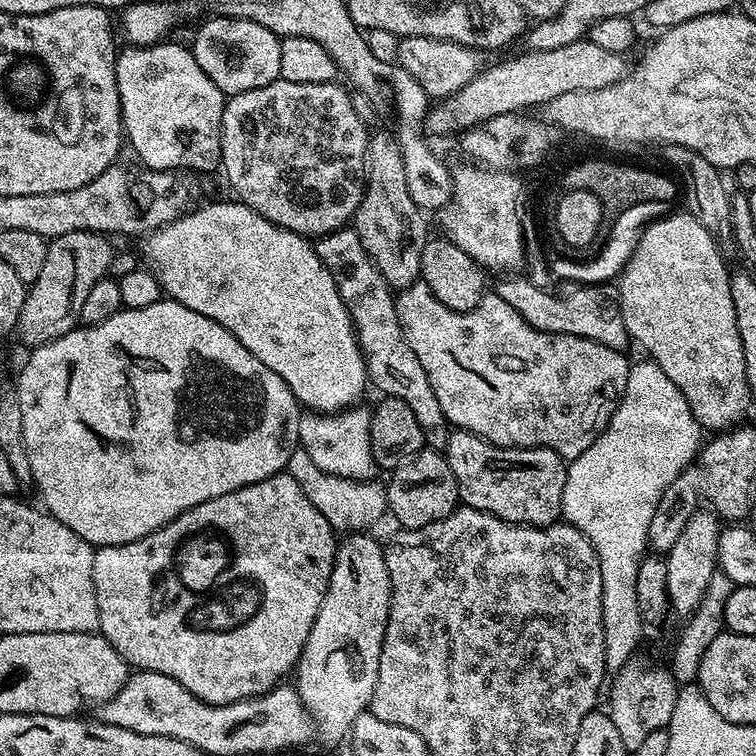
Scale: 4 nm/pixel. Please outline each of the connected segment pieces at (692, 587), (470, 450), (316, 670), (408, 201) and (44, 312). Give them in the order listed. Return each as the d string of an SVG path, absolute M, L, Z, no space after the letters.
M697 510L693 514L690 522L686 522L682 534L678 534L678 542L674 542L674 546L666 554L668 562L666 586L668 587L668 602L673 613L691 614L695 612L713 576L718 572L717 556L722 524L715 511L704 511Z
M452 430L446 449L448 465L456 479L460 499L467 507L489 512L508 524L544 528L562 516L562 490L568 473L566 462L549 448L499 448L472 432Z
M348 534L345 540L343 537L339 541L334 570L330 574L330 586L326 590L326 598L322 598L322 610L318 610L318 618L314 618L310 638L306 638L300 663L294 669L296 693L308 711L315 735L318 740L320 736L324 744L336 744L351 733L358 714L371 705L374 686L378 682L378 658L388 621L392 587L382 544L374 537L364 535L368 534Z
M371 135L367 144L365 185L362 202L352 219L352 228L375 267L394 290L419 281L422 250L430 238L425 213L410 197L406 186L404 156L393 135Z
M71 232L48 240L46 263L38 278L24 293L17 335L33 348L57 340L80 324L80 311L94 282L108 276L114 249L107 235L99 232Z

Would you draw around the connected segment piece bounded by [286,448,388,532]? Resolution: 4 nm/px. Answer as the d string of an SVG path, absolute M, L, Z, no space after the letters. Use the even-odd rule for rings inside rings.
M297 448L290 456L286 471L298 482L306 498L310 499L335 531L343 531L343 526L348 527L348 530L364 530L367 529L364 527L387 515L387 489L378 480L359 481L346 479L344 476L327 475L324 470L315 466L310 454L301 448Z

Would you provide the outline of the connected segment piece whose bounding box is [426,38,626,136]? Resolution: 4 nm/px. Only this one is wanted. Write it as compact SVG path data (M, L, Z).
M590 39L575 40L570 46L562 46L558 50L525 51L525 56L516 56L513 60L504 60L501 64L489 63L484 71L479 72L466 86L441 99L440 104L431 109L426 116L426 128L436 136L444 136L447 132L459 133L461 130L475 128L496 116L519 113L521 110L535 109L537 106L550 102L550 98L558 98L558 94L570 94L570 90L598 90L624 79L625 57L618 52L602 50Z

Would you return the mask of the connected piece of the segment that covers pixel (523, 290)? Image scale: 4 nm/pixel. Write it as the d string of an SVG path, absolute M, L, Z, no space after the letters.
M512 274L494 288L495 295L506 302L527 322L543 332L564 333L584 337L599 344L610 346L616 351L625 351L630 337L625 328L625 320L620 317L620 289L615 283L585 284L573 287L573 292L559 296L556 292L547 292L536 284L531 284L524 274Z

